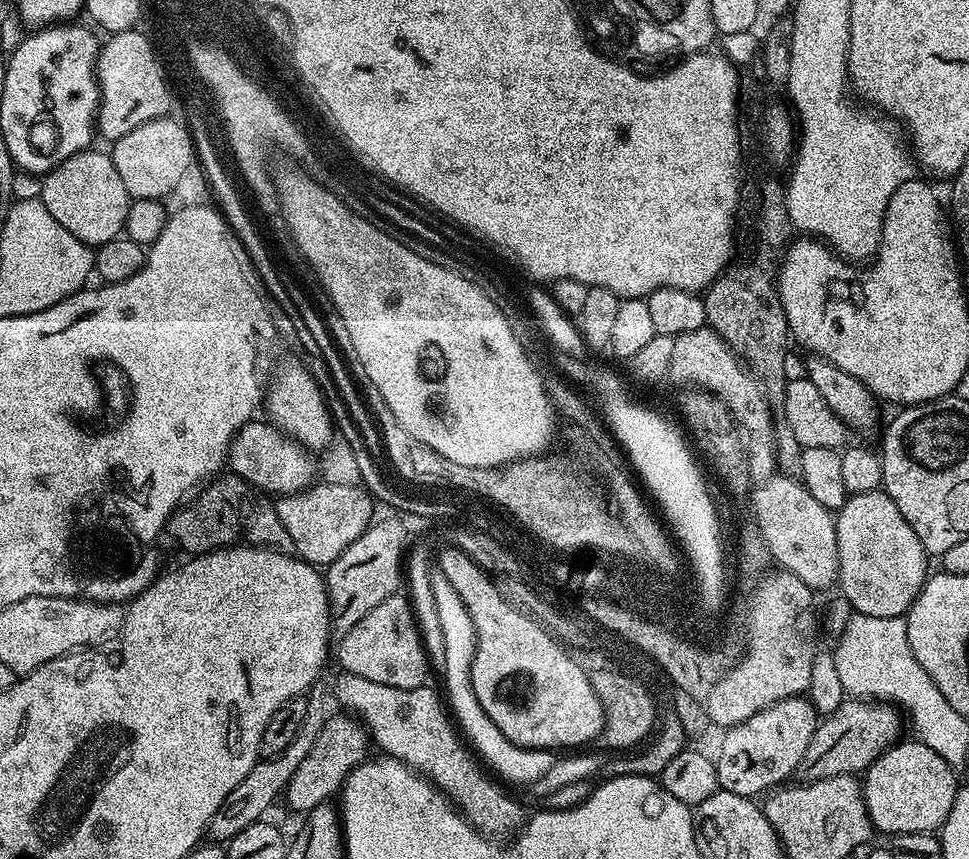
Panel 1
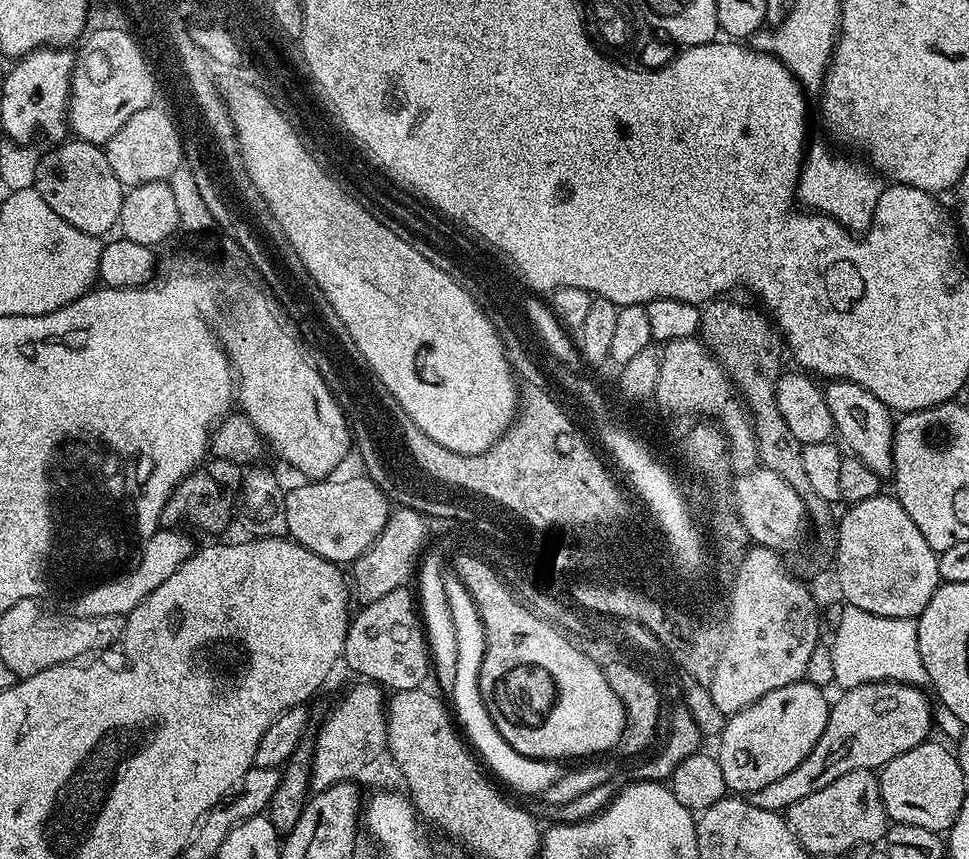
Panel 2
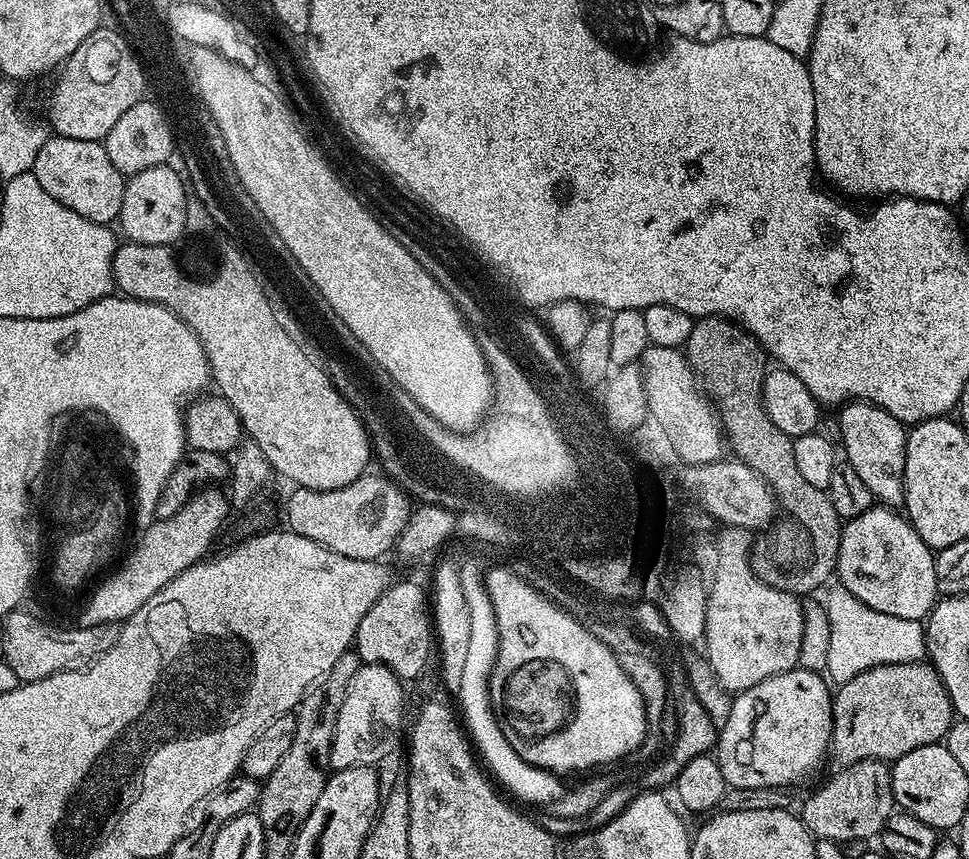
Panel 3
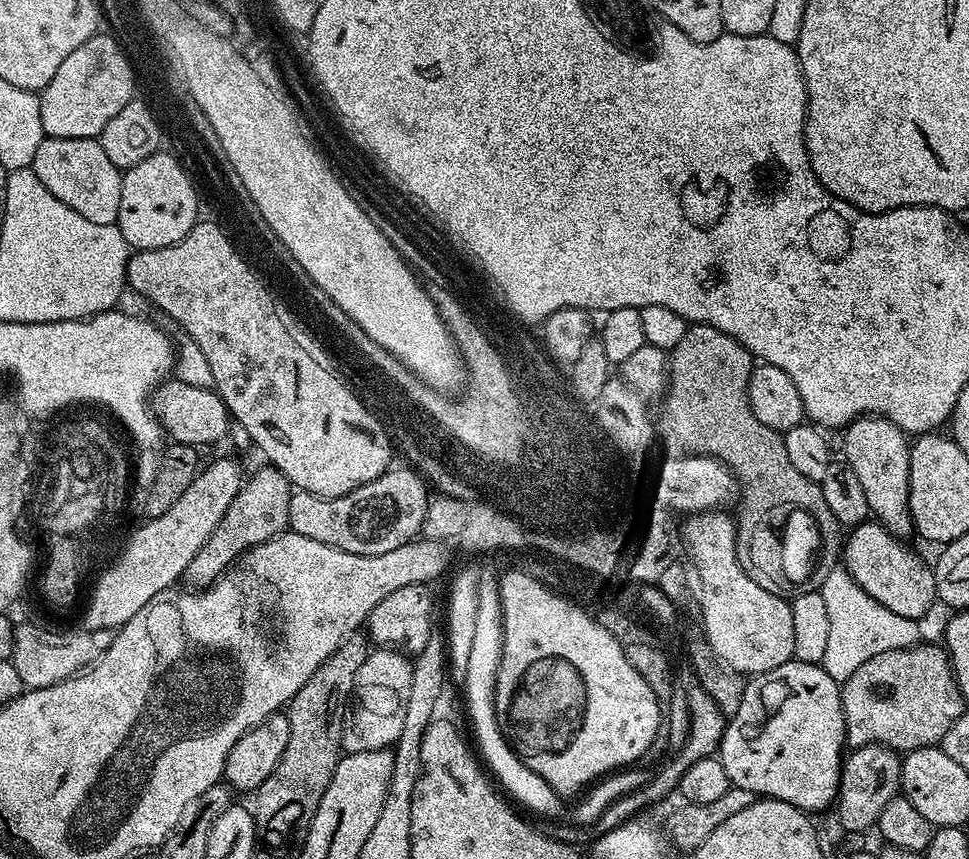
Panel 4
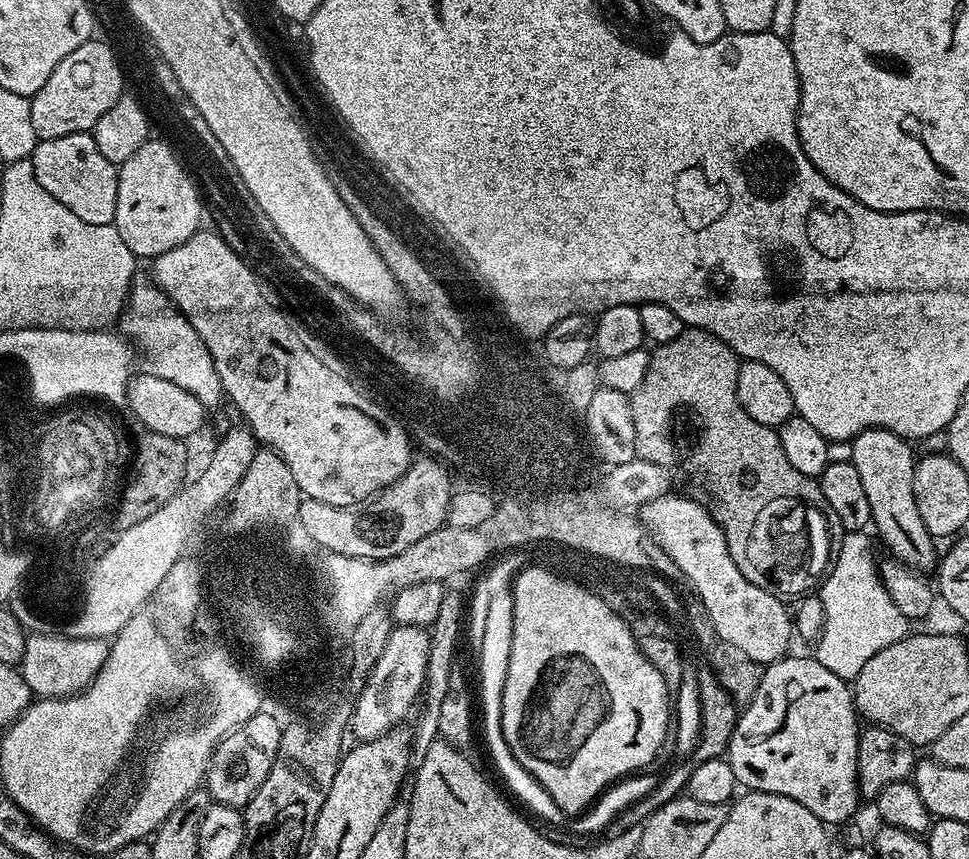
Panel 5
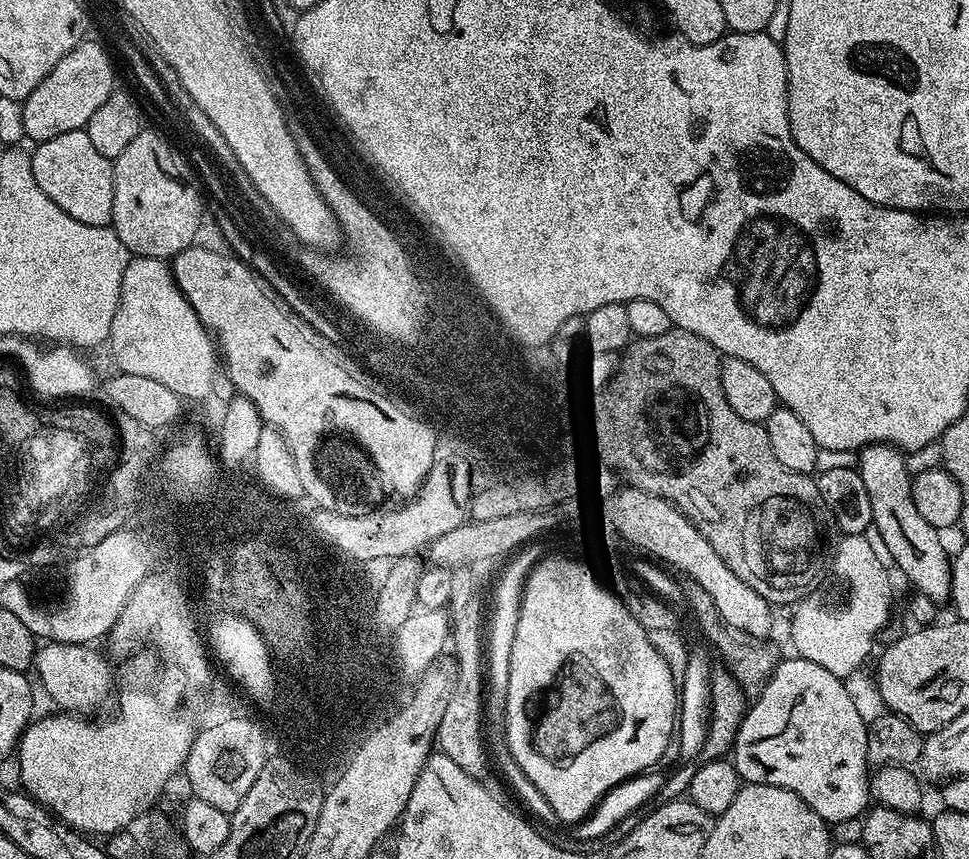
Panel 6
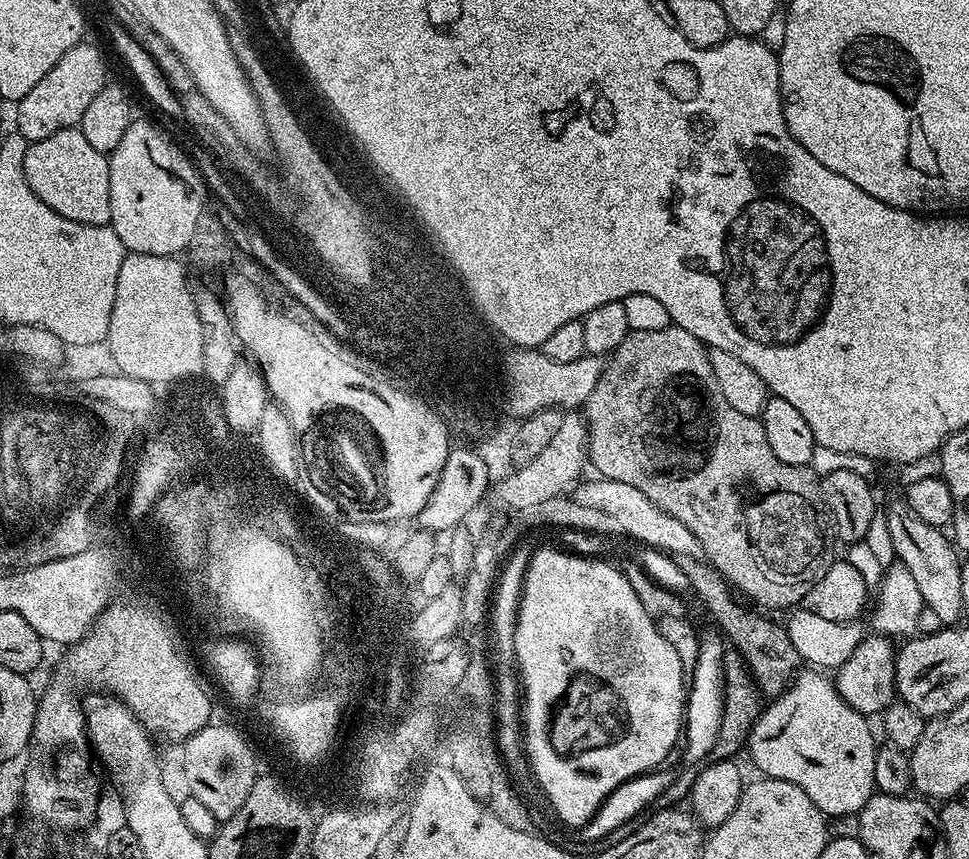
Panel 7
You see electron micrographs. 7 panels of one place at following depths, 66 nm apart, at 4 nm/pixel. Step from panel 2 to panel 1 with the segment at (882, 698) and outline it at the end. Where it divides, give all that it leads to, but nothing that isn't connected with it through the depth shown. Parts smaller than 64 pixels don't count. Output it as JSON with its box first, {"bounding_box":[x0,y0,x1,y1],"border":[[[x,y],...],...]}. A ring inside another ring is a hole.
{"bounding_box":[794,698,901,784],"border":[[[845,698],[836,710],[825,715],[817,723],[814,730],[814,738],[810,738],[810,746],[806,746],[806,754],[802,754],[802,762],[798,762],[798,766],[796,767],[794,773],[795,779],[806,784],[813,784],[822,778],[863,773],[885,750],[892,747],[893,744],[901,739],[900,720],[891,710],[893,711],[884,702]]]}

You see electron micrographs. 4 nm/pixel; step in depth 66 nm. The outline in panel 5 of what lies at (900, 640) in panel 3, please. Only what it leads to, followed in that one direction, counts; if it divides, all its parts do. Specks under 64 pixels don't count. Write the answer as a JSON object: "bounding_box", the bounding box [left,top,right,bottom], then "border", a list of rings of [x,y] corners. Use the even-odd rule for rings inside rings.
{"bounding_box":[814,552,910,681],"border":[[[864,552],[860,556],[860,568],[852,564],[840,564],[823,577],[818,588],[818,597],[825,608],[824,628],[819,639],[815,641],[814,655],[830,674],[838,674],[838,678],[855,681],[858,670],[878,650],[898,642],[909,635],[910,621],[904,617],[902,610],[894,606],[894,598],[884,589],[880,580],[877,561]]]}

